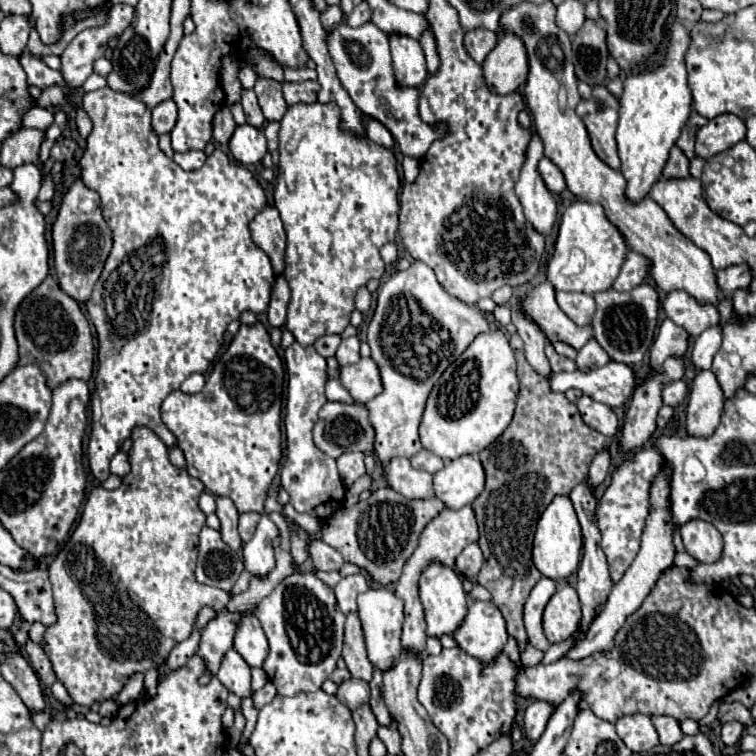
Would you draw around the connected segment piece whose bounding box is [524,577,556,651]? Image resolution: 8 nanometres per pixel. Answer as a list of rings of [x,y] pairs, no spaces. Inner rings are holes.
[[[542,577],[536,583],[536,587],[532,589],[532,593],[524,605],[524,625],[528,631],[528,641],[540,651],[548,651],[548,647],[550,647],[550,643],[542,631],[542,613],[544,613],[546,603],[554,595],[554,591],[556,591],[556,581],[552,581],[550,577]]]

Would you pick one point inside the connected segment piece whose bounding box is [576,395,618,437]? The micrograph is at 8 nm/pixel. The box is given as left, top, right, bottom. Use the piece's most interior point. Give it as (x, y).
(596, 415)

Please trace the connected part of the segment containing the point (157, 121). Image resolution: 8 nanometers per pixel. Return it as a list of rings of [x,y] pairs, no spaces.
[[[166,99],[166,101],[162,101],[160,105],[156,105],[152,109],[152,129],[158,135],[170,133],[172,125],[176,125],[176,117],[178,117],[176,103],[172,99]]]

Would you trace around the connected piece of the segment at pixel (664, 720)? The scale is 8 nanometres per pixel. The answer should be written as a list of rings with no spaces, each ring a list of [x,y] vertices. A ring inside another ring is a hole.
[[[652,717],[652,721],[662,745],[674,745],[684,737],[684,733],[680,731],[680,723],[674,717]]]

